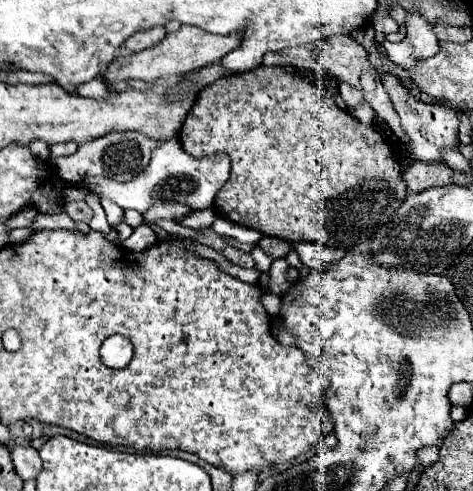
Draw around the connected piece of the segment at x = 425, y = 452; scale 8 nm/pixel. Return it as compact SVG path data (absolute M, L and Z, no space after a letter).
M422 448L418 452L418 458L420 458L420 464L422 466L430 466L438 460L438 448Z

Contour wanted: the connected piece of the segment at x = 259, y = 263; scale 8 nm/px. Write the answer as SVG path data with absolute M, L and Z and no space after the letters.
M256 246L252 251L251 255L255 260L255 269L260 273L266 272L273 259L268 256L259 246Z

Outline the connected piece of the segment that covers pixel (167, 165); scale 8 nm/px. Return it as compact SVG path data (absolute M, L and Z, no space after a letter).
M172 138L152 152L152 160L148 168L138 178L130 182L116 182L104 176L92 176L90 180L86 178L86 182L96 194L106 196L108 200L116 202L122 208L134 208L140 214L144 214L156 198L168 198L190 204L196 210L204 210L214 204L214 196L226 184L228 172L230 172L230 156L214 154L214 156L194 158L182 148L178 138Z

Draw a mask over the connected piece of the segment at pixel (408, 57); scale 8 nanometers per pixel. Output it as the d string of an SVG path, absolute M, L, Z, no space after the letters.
M420 14L406 16L406 38L402 42L388 42L386 52L394 64L404 70L412 70L420 60L426 60L438 52L438 40L432 24L428 24Z

